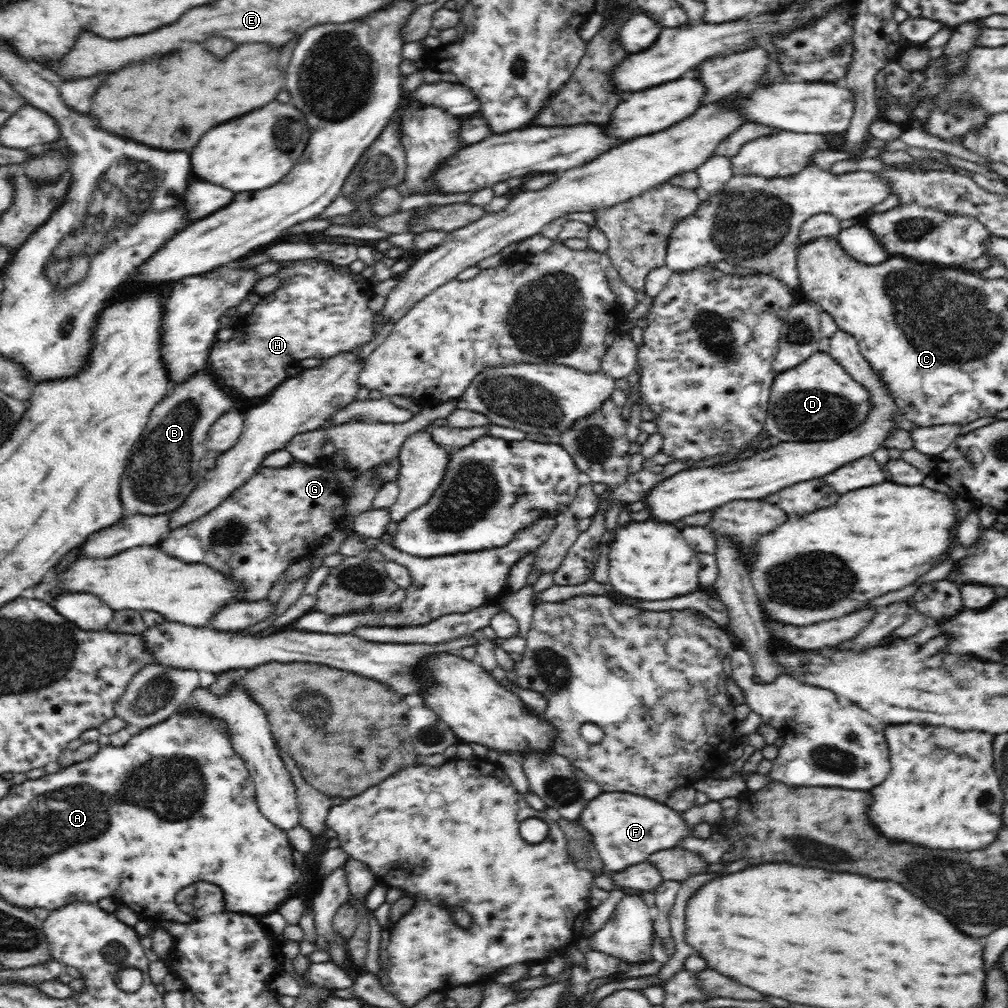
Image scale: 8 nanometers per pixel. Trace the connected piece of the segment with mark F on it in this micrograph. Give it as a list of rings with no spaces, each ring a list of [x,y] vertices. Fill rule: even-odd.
[[[603,792],[588,803],[577,820],[593,836],[595,850],[603,861],[604,869],[610,873],[622,872],[629,866],[646,861],[651,854],[659,850],[668,850],[678,846],[682,840],[693,836],[694,828],[694,826],[689,826],[680,813],[666,806],[665,803],[632,793]]]

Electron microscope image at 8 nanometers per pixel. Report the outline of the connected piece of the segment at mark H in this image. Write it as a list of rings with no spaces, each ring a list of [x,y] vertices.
[[[314,259],[288,261],[287,267],[277,274],[284,279],[284,286],[274,294],[265,296],[251,315],[236,317],[232,339],[228,342],[216,340],[207,360],[208,368],[217,376],[219,382],[240,397],[268,395],[288,378],[286,368],[298,364],[304,358],[314,356],[323,359],[342,352],[352,352],[374,338],[374,311],[368,307],[368,298],[374,292],[368,280],[364,285],[355,284],[354,280],[338,267]]]

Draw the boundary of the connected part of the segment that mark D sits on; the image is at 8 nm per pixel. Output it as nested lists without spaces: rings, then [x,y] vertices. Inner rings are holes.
[[[817,352],[794,368],[779,371],[770,388],[770,398],[765,420],[766,439],[774,436],[780,442],[820,442],[857,428],[868,412],[873,409],[866,388],[859,385],[848,375],[840,363],[829,353]]]

